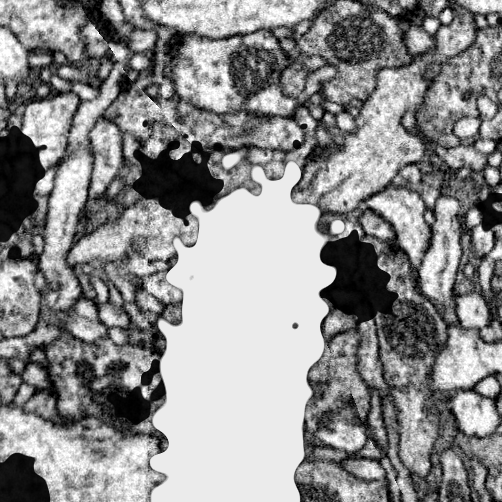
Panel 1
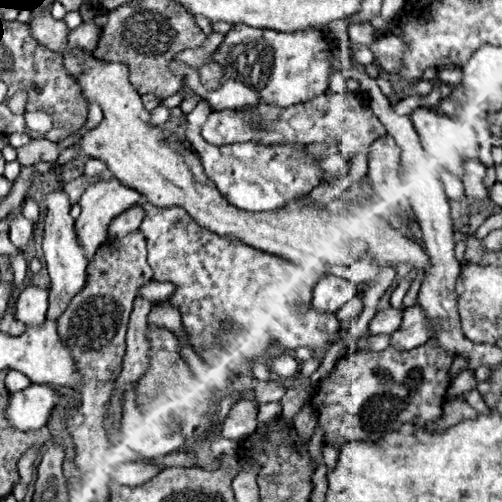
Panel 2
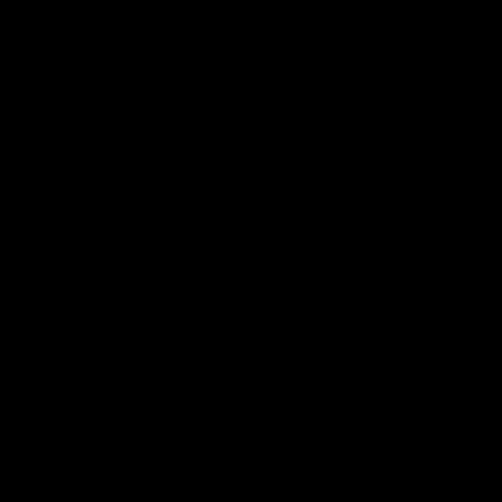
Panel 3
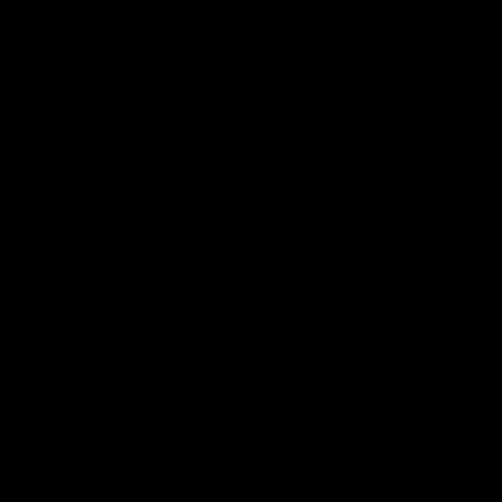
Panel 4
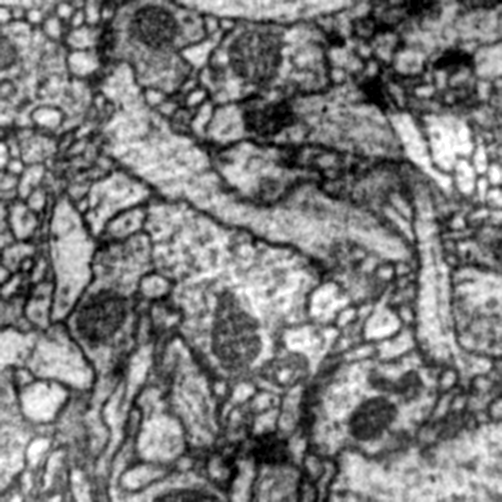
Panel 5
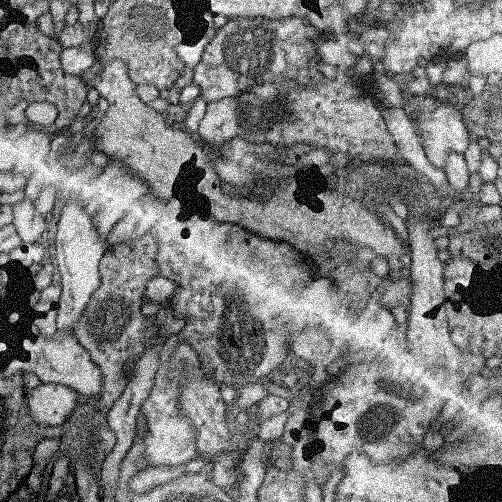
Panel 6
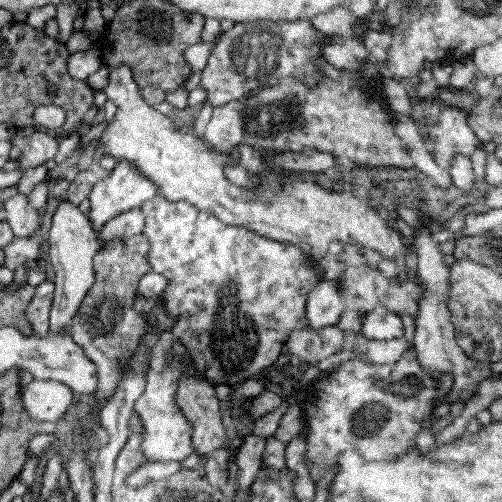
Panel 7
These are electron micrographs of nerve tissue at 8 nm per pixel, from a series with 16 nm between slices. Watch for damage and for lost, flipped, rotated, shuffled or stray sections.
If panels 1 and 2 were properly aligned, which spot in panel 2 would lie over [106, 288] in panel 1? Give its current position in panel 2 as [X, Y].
[393, 294]

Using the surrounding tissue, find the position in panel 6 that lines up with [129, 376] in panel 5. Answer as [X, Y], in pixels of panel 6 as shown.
[136, 380]

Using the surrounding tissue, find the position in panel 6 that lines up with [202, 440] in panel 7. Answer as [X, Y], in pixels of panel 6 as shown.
[209, 444]

